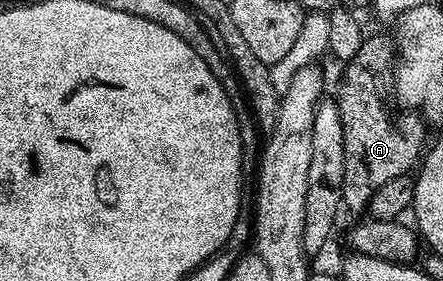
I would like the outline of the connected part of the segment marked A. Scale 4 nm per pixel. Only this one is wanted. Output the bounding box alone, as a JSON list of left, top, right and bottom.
[334,34,424,212]

